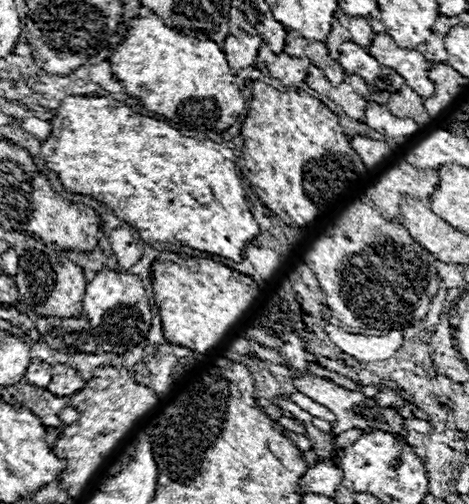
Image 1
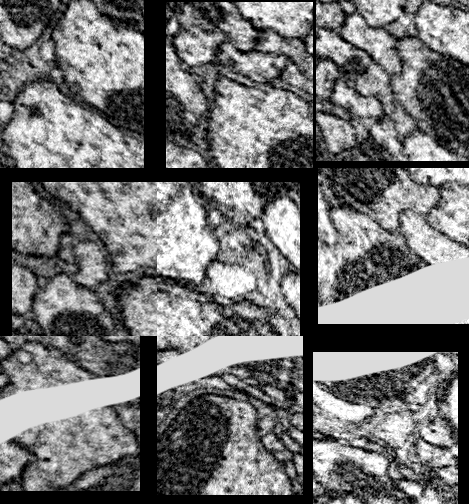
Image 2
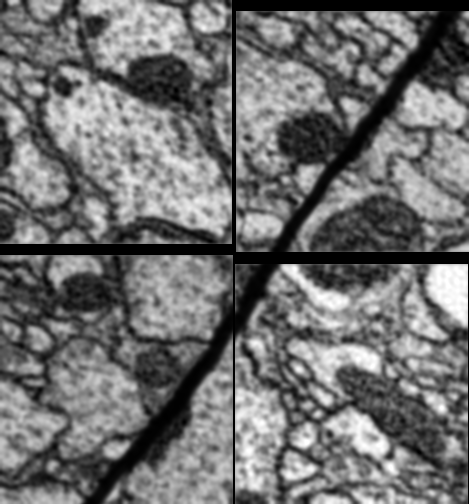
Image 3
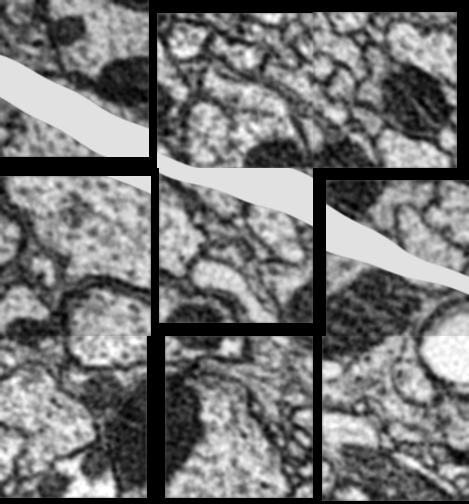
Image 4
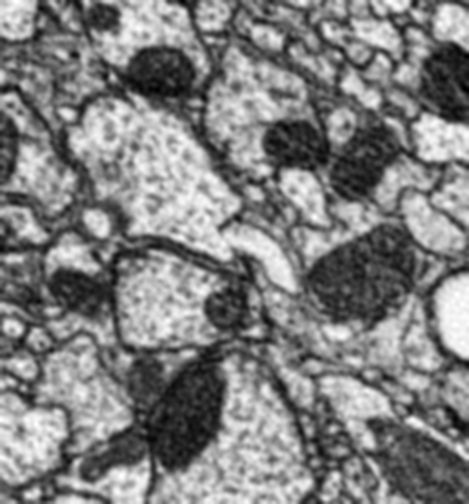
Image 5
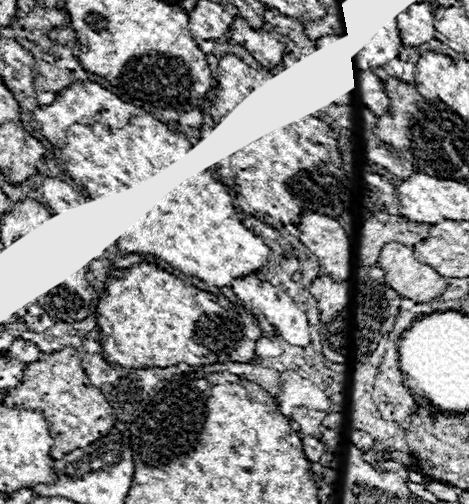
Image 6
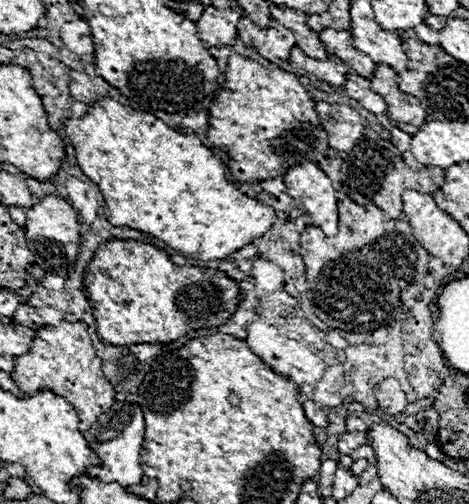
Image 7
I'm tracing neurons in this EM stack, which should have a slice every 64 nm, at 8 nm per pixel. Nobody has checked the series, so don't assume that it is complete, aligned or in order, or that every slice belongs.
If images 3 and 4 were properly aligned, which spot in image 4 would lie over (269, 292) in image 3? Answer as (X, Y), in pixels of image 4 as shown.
(268, 366)

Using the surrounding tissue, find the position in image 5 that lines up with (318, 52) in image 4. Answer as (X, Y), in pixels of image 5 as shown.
(357, 38)

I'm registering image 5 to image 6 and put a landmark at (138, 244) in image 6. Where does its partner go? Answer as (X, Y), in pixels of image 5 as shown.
(148, 229)

